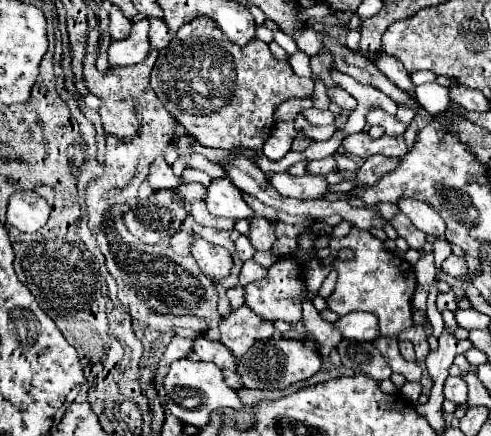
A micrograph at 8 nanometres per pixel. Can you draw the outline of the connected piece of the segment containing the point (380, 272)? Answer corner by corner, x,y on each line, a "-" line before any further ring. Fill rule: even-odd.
353,227
347,237
331,241
329,249
331,249
331,255
335,257
331,265
337,271
335,289
325,299
331,311
335,311
337,315
347,315
351,311
373,313
379,319
379,331
383,337
397,337
405,329
411,329
415,325
411,299
417,289
417,279
415,279
415,269
411,263
387,251
381,239
357,227
-
343,247
349,247
355,251
353,261
337,261
337,251

